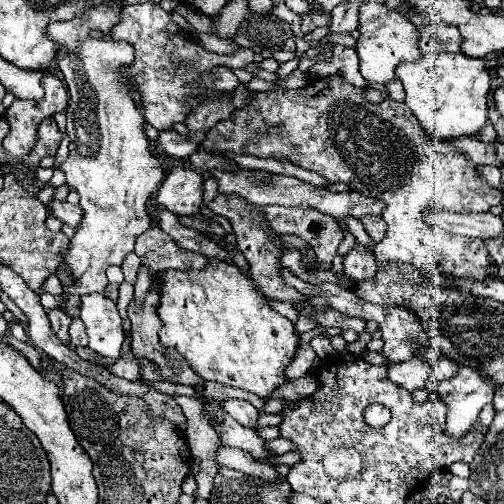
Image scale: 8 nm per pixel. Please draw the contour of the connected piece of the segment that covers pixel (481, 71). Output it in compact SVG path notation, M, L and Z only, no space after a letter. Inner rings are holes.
M424 54L416 62L402 62L396 68L396 76L402 80L406 90L406 104L434 140L450 140L456 136L472 136L482 130L488 108L486 94L490 88L490 72L484 58L470 58L458 54Z

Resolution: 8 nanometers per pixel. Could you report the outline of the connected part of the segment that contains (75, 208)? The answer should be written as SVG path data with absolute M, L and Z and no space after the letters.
M50 202L50 212L52 216L60 218L64 224L72 226L72 228L78 228L80 226L80 220L84 218L84 210L78 206L78 204L64 204L64 202Z

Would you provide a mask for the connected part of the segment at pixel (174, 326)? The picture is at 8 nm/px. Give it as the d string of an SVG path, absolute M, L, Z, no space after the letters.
M208 258L208 264L206 264L202 270L168 270L168 272L158 272L158 278L160 278L160 284L156 284L156 288L160 288L160 304L156 306L156 310L158 310L160 320L164 322L164 328L160 330L160 342L162 342L164 346L174 346L174 348L190 362L190 366L194 368L194 372L198 372L204 380L216 380L216 382L220 382L220 384L234 386L234 388L238 386L238 388L248 390L248 392L252 392L252 394L256 394L256 396L260 396L260 398L264 398L264 400L270 398L272 390L274 390L278 384L282 384L282 382L286 380L286 378L284 378L284 368L290 364L290 360L292 360L292 356L294 356L294 352L296 352L296 348L298 348L298 334L294 332L294 324L292 324L288 318L284 318L282 314L278 314L276 310L272 310L270 304L268 304L268 300L258 294L258 290L256 290L256 286L252 284L250 276L244 274L244 272L242 272L238 266L234 266L232 262L210 260L210 258Z

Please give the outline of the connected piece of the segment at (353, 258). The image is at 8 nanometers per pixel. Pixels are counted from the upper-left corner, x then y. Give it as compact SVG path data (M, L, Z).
M364 246L352 248L344 256L344 274L354 282L372 280L376 276L376 262L372 254Z

